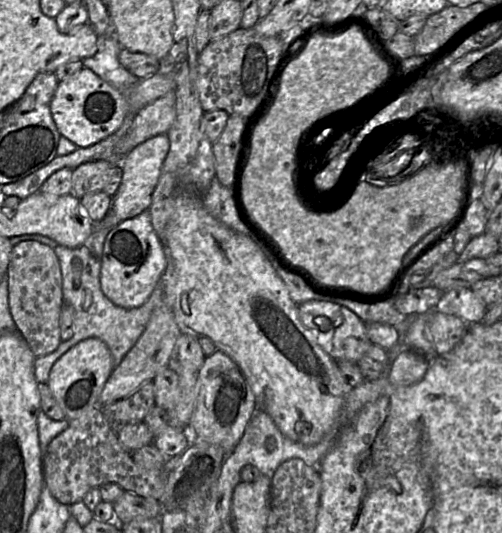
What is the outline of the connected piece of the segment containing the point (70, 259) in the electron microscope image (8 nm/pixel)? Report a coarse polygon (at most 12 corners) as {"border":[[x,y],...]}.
{"border":[[88,248],[54,249],[63,303],[74,308],[70,347],[98,338],[113,369],[164,304],[163,279],[137,308],[102,292]]}

